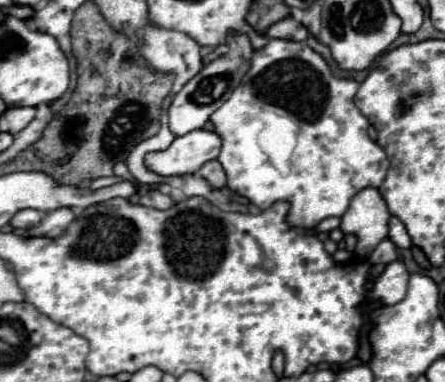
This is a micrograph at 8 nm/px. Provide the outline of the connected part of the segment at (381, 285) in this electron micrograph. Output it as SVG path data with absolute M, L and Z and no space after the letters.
M391 262L387 270L377 278L377 300L381 304L397 304L405 296L405 280L409 280L409 272L401 262Z

